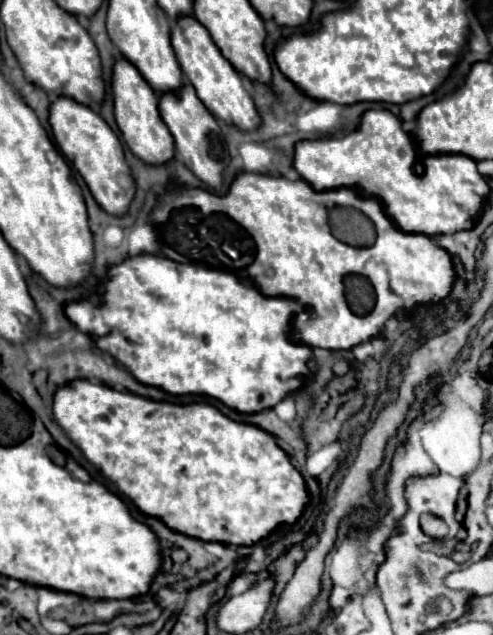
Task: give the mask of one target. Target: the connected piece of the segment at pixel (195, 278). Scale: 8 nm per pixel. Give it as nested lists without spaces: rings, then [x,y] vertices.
[[[133,256],[125,262],[121,262],[119,266],[113,266],[107,274],[107,278],[103,280],[103,306],[95,306],[89,300],[81,300],[81,302],[71,302],[65,308],[67,318],[87,336],[93,338],[95,346],[103,352],[107,352],[109,356],[113,356],[115,360],[119,360],[141,384],[149,384],[149,386],[157,386],[163,388],[169,394],[201,394],[201,396],[211,396],[219,402],[223,402],[225,406],[241,412],[241,414],[255,414],[261,410],[269,410],[275,404],[279,404],[283,398],[293,396],[303,382],[307,380],[307,376],[311,376],[309,370],[309,360],[313,356],[313,350],[301,342],[297,342],[293,338],[293,318],[303,310],[303,304],[291,298],[269,298],[263,296],[257,286],[253,286],[247,280],[237,278],[231,272],[221,272],[221,270],[209,270],[203,266],[195,266],[195,264],[181,264],[181,262],[173,262],[169,258],[161,258],[161,256]]]

